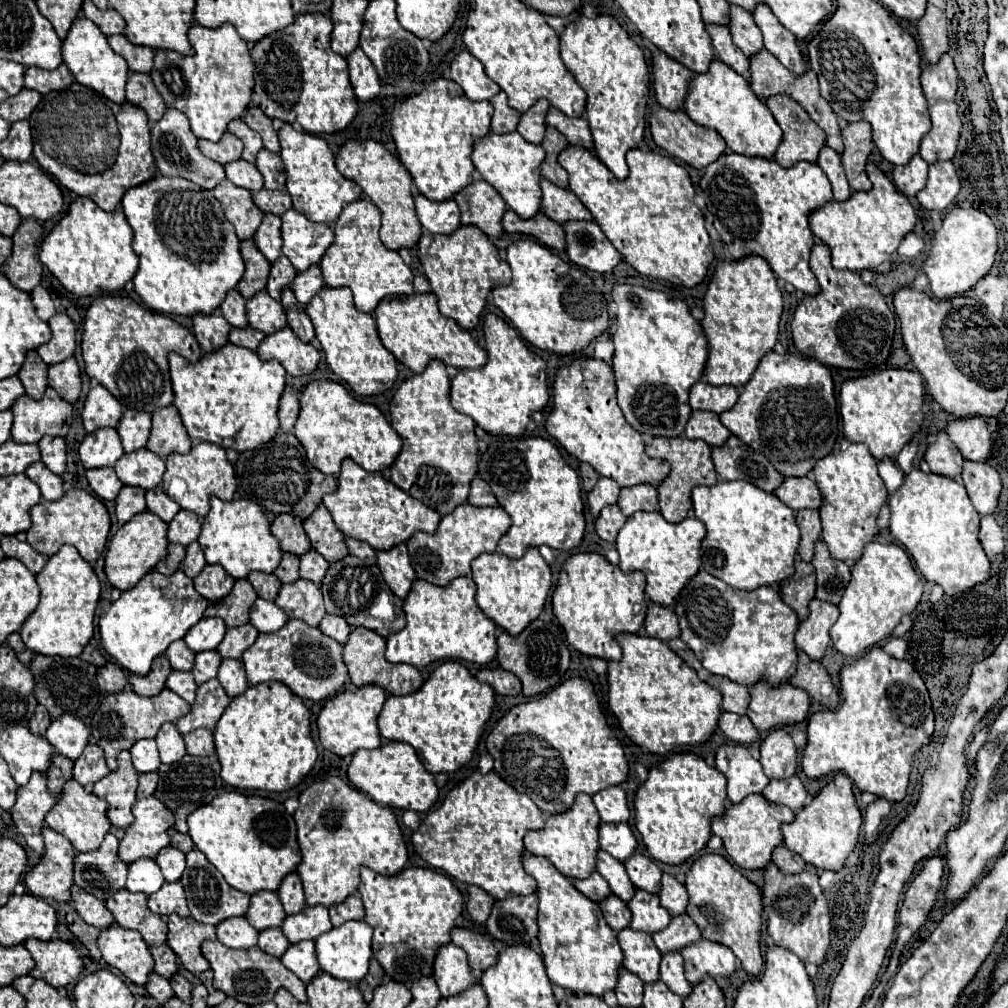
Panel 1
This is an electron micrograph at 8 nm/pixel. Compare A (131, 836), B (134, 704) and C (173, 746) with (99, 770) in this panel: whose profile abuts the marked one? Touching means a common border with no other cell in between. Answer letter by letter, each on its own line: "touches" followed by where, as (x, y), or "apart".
A: apart
B: touches (104, 756)
C: apart

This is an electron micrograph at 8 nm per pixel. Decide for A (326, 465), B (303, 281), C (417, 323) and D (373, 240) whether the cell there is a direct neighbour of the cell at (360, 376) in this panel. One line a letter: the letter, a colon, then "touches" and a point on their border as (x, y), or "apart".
A: touches (350, 390)
B: touches (314, 295)
C: touches (382, 342)
D: touches (351, 298)

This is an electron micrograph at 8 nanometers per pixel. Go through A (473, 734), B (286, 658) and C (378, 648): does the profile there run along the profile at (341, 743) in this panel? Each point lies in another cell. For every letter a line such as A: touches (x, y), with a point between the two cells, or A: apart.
A: touches (376, 719)
B: touches (332, 695)
C: touches (375, 684)

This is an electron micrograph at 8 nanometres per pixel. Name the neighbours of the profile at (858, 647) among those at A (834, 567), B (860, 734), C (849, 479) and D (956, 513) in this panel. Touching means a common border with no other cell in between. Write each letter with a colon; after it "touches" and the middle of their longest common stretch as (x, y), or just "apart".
A: touches (846, 585)
B: touches (865, 652)
C: touches (862, 551)
D: touches (913, 563)

